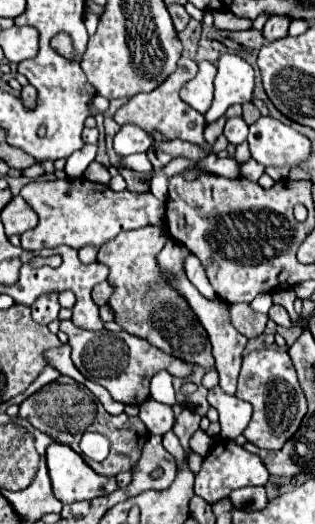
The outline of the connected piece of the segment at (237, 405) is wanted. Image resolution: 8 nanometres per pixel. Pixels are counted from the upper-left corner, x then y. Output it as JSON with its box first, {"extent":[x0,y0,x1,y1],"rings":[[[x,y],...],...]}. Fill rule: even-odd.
{"extent":[208,386,252,440],"rings":[[[220,386],[208,392],[208,402],[220,414],[220,426],[222,426],[220,436],[224,440],[238,438],[250,422],[250,416],[252,416],[250,404],[246,404],[244,400],[238,400],[236,396],[226,394]]]}

